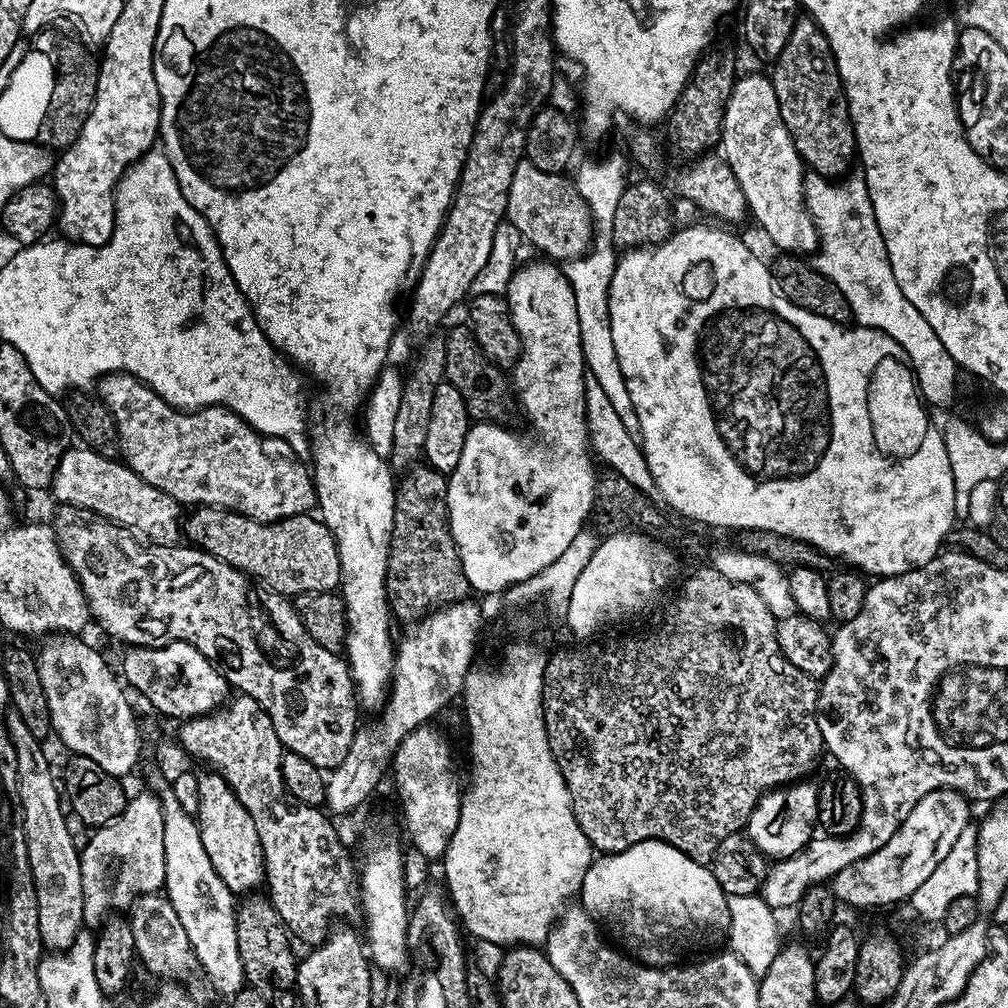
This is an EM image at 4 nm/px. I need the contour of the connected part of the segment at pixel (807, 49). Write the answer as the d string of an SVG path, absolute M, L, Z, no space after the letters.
M801 15L792 23L788 41L782 46L771 68L770 79L774 86L774 94L778 94L778 110L782 110L782 122L786 122L786 130L792 136L796 153L801 161L808 168L812 167L809 169L817 176L843 177L849 171L848 159L851 156L853 159L856 152L856 131L852 129L848 100L844 97L844 83L840 80L832 47L824 31L817 26L811 16Z

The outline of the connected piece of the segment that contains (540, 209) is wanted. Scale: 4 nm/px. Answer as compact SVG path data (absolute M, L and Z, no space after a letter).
M524 158L514 170L508 191L506 220L514 225L528 244L532 243L540 251L537 253L552 262L578 259L591 248L593 241L593 221L588 201L578 194L575 183L566 177L558 172L538 170L538 166Z

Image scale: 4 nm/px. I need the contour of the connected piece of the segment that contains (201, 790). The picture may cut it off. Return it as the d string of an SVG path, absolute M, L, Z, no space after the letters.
M204 770L196 776L198 784L198 810L194 817L200 825L202 846L206 846L206 854L214 870L226 882L233 894L246 894L265 883L264 855L258 838L258 829L254 826L254 818L250 818L250 810L238 802L234 790L215 770Z

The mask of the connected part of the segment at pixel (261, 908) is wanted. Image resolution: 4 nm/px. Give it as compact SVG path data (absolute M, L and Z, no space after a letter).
M252 894L239 903L236 914L238 930L239 957L242 958L245 981L249 987L264 995L271 995L274 990L286 990L296 983L298 958L295 957L290 942L290 933L276 912L271 901L263 895Z

